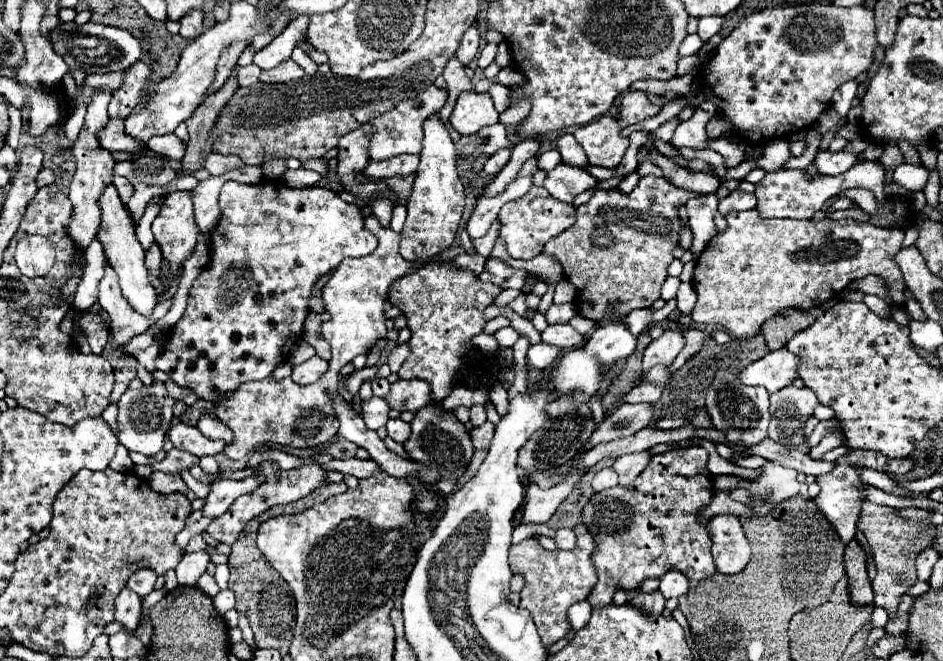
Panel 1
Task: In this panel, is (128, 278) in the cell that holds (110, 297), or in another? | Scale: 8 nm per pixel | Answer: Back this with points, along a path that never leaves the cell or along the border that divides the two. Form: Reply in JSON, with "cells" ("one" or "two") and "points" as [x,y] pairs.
{"cells":"two","points":[[107,263],[111,264],[111,267],[115,270],[123,297],[125,297],[128,304],[137,313],[140,313],[140,316],[151,319],[158,304]]}

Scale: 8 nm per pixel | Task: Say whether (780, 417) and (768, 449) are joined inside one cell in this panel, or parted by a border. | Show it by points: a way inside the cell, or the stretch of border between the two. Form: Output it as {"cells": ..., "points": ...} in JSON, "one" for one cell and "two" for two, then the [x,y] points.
{"cells":"two","points":[[768,438],[773,439],[773,441],[776,441],[777,443],[784,445],[785,447],[801,449]]}

